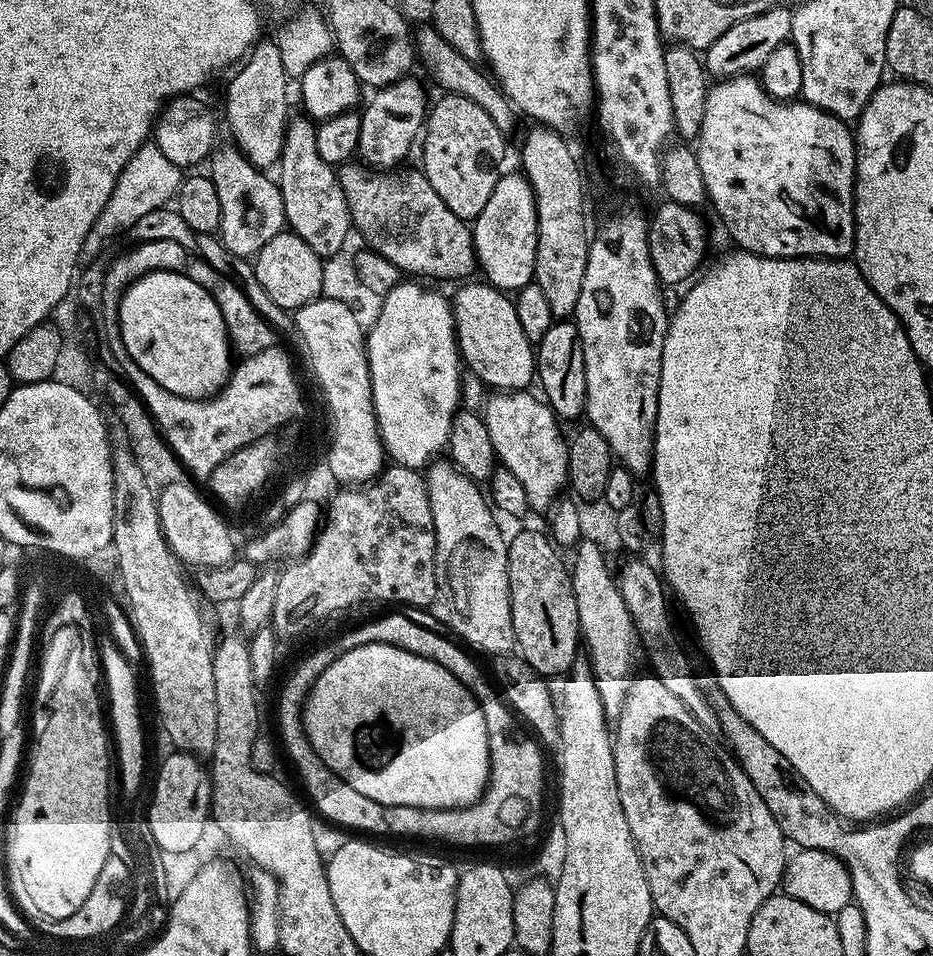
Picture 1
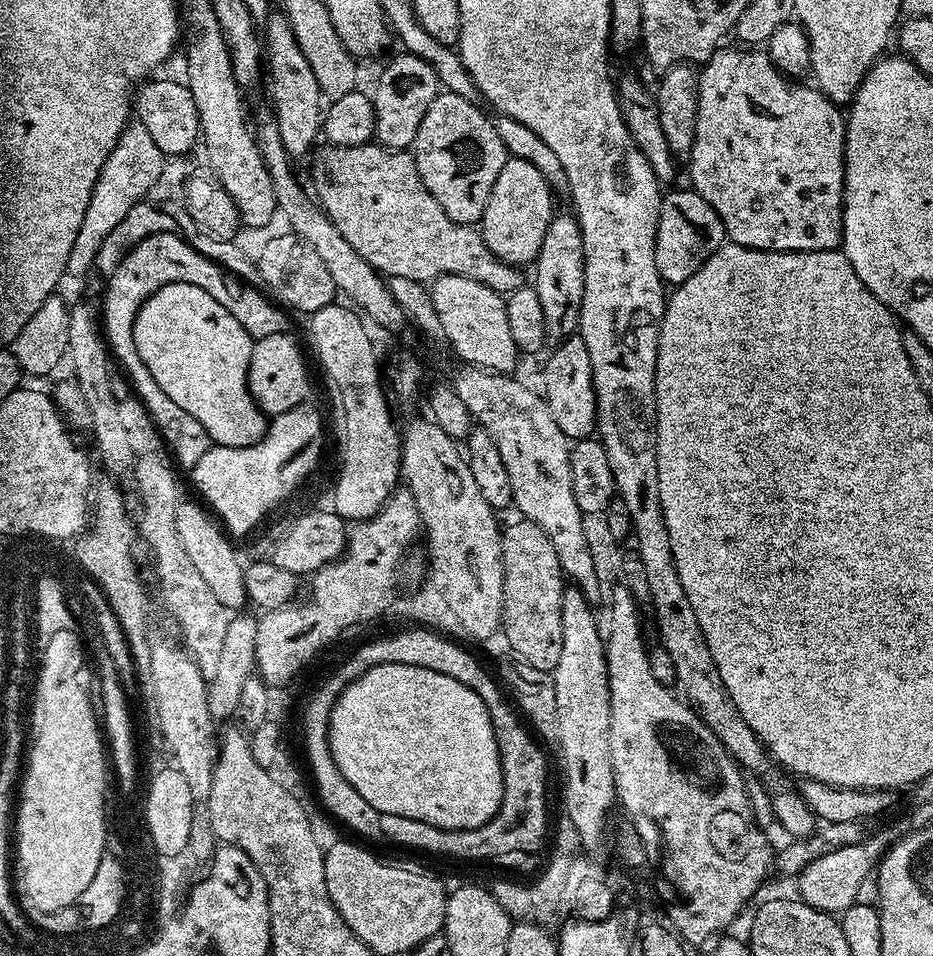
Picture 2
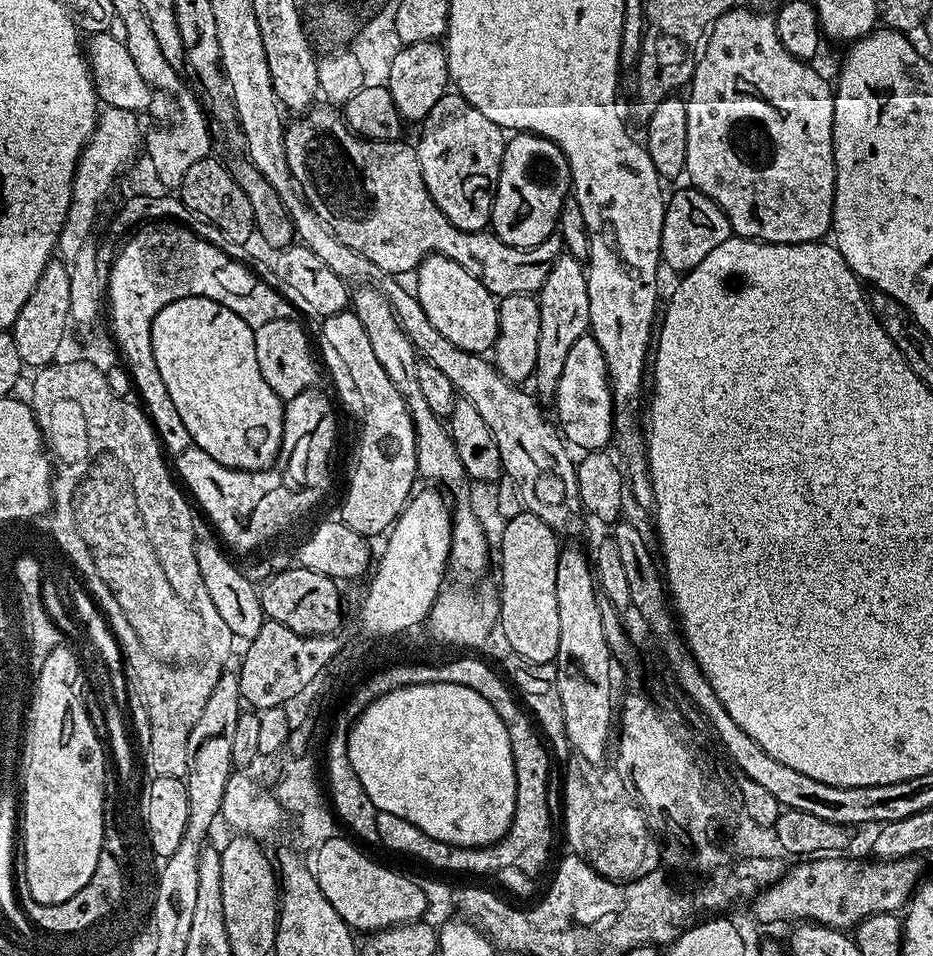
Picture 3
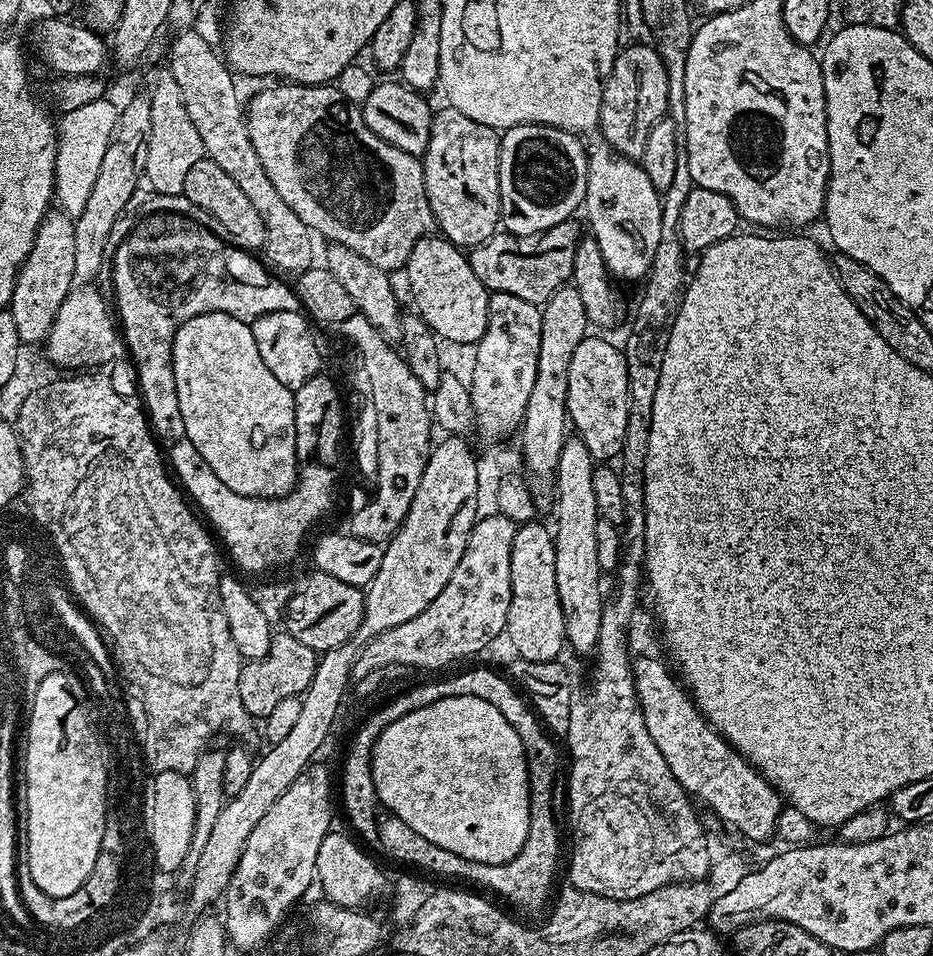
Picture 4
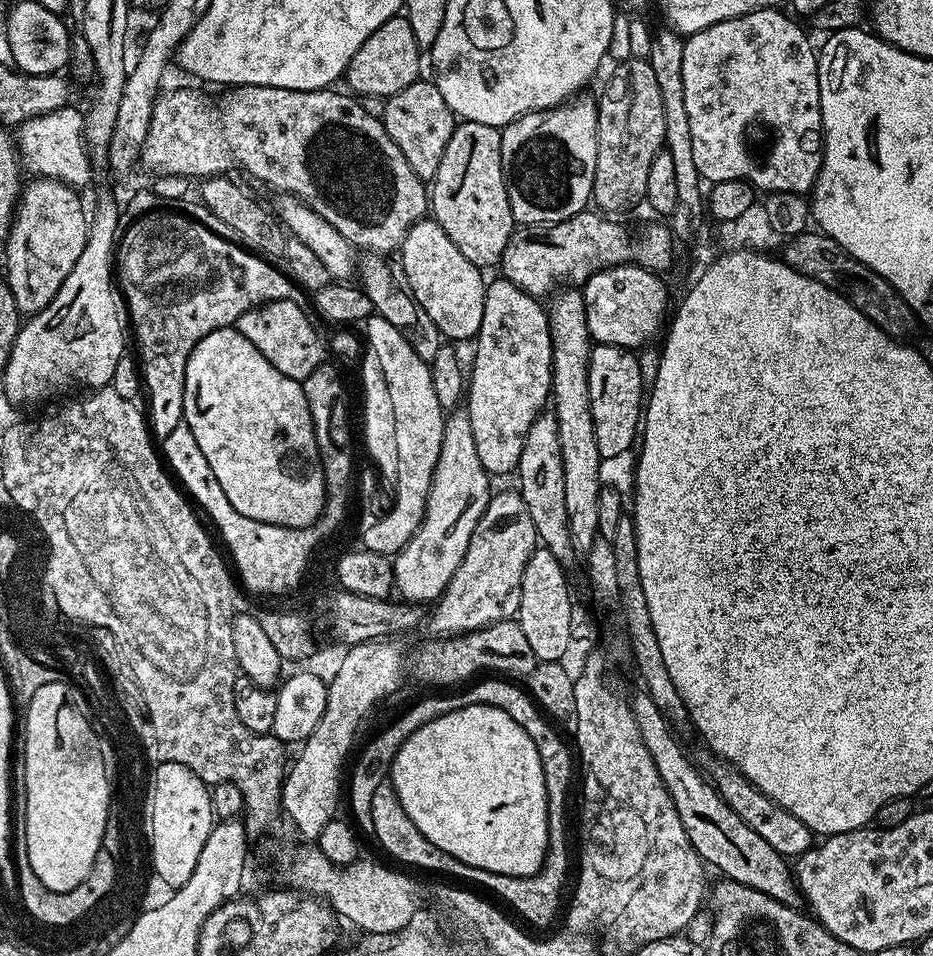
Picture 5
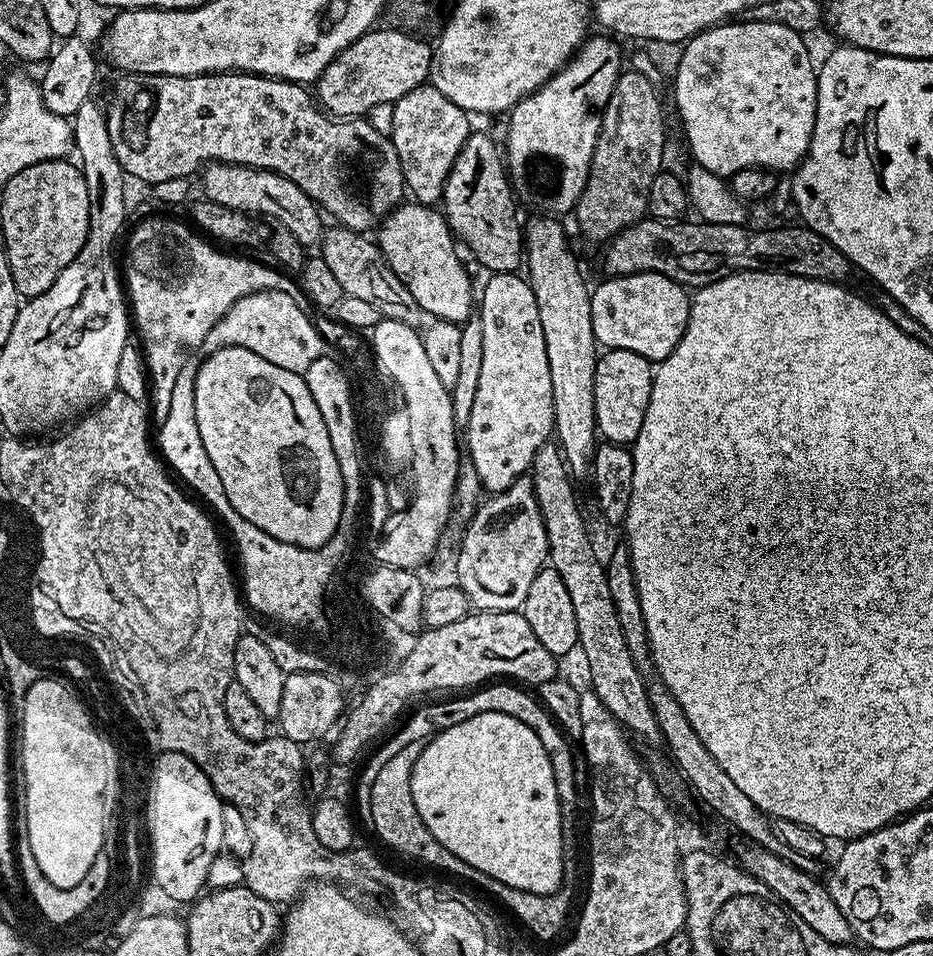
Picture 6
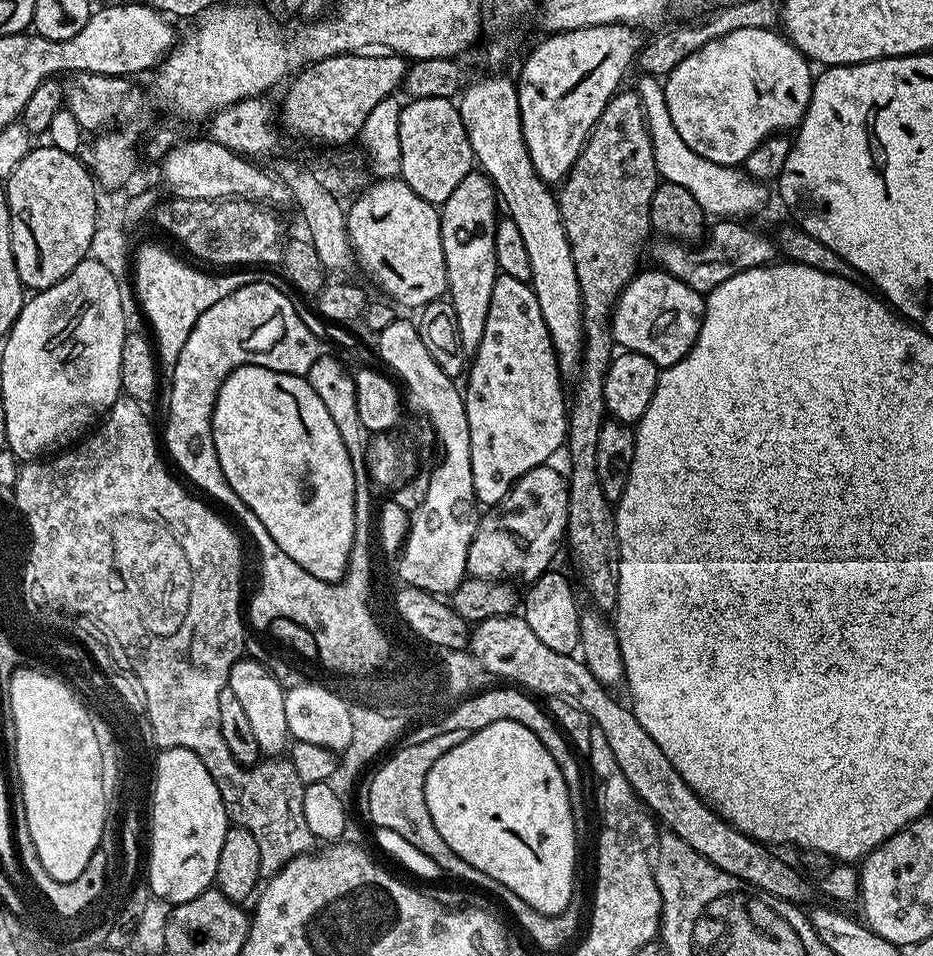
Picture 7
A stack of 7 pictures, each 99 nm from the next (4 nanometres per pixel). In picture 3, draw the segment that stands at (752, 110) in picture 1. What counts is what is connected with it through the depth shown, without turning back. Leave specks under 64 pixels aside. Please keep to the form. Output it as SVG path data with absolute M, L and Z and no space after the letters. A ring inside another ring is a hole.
M737 6L722 14L712 23L706 36L706 43L696 62L696 72L692 75L687 89L686 103L686 176L691 187L710 197L726 214L733 233L748 240L763 240L765 244L814 244L825 239L832 232L832 211L834 210L834 190L836 189L836 163L832 145L834 126L834 88L812 69L811 63L794 58L782 46L776 33L776 21L767 11L753 10L747 6Z

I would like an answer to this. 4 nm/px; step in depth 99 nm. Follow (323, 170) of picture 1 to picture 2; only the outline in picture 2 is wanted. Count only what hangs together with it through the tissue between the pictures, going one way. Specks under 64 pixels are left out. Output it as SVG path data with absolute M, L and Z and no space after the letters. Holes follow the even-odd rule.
M273 11L268 17L262 28L262 40L266 45L266 80L272 83L272 108L276 111L274 119L278 134L282 134L282 146L289 157L307 157L322 136L322 93L319 84L282 11Z

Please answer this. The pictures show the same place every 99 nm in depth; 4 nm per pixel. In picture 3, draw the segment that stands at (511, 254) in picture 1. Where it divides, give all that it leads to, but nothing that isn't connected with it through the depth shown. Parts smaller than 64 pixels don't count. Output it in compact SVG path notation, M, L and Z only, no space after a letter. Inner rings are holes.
M516 132L504 145L500 177L492 197L491 231L510 246L538 246L557 231L564 199L570 194L572 175L562 150L534 132Z

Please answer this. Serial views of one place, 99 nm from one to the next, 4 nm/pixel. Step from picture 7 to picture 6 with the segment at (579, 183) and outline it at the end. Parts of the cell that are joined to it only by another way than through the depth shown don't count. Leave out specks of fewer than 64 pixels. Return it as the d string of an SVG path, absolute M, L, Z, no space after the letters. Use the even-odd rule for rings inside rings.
M631 70L621 71L616 79L616 88L610 94L600 117L600 133L590 162L590 174L574 209L581 234L596 244L603 245L624 228L629 228L631 224L637 224L648 216L650 185L665 167L664 108L660 105L660 96L656 92L659 92L657 85L652 84L650 78Z

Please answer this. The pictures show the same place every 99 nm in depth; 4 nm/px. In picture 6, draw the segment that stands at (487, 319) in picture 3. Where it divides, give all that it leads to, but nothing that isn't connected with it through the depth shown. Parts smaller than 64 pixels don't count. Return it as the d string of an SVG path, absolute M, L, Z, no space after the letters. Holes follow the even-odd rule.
M404 202L393 210L379 225L378 243L386 262L398 274L400 281L414 294L421 313L438 320L449 320L458 325L463 325L474 312L474 292L472 296L472 280L456 253L457 241L454 239L448 221L435 207L419 202Z

